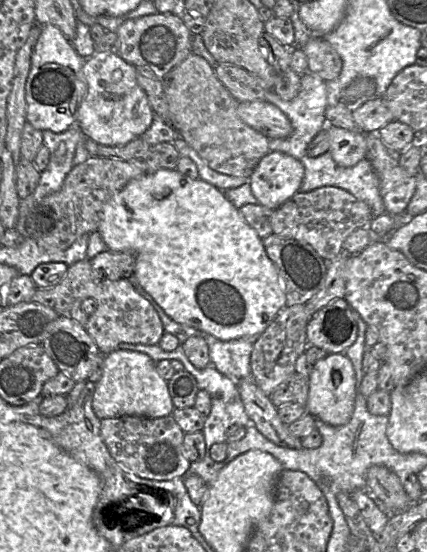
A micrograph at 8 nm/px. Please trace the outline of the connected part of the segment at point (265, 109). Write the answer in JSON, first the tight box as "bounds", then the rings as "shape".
{"bounds":[237,101,293,139],"shape":[[[266,101],[240,102],[237,114],[245,124],[269,139],[287,138],[293,131],[288,117]]]}

